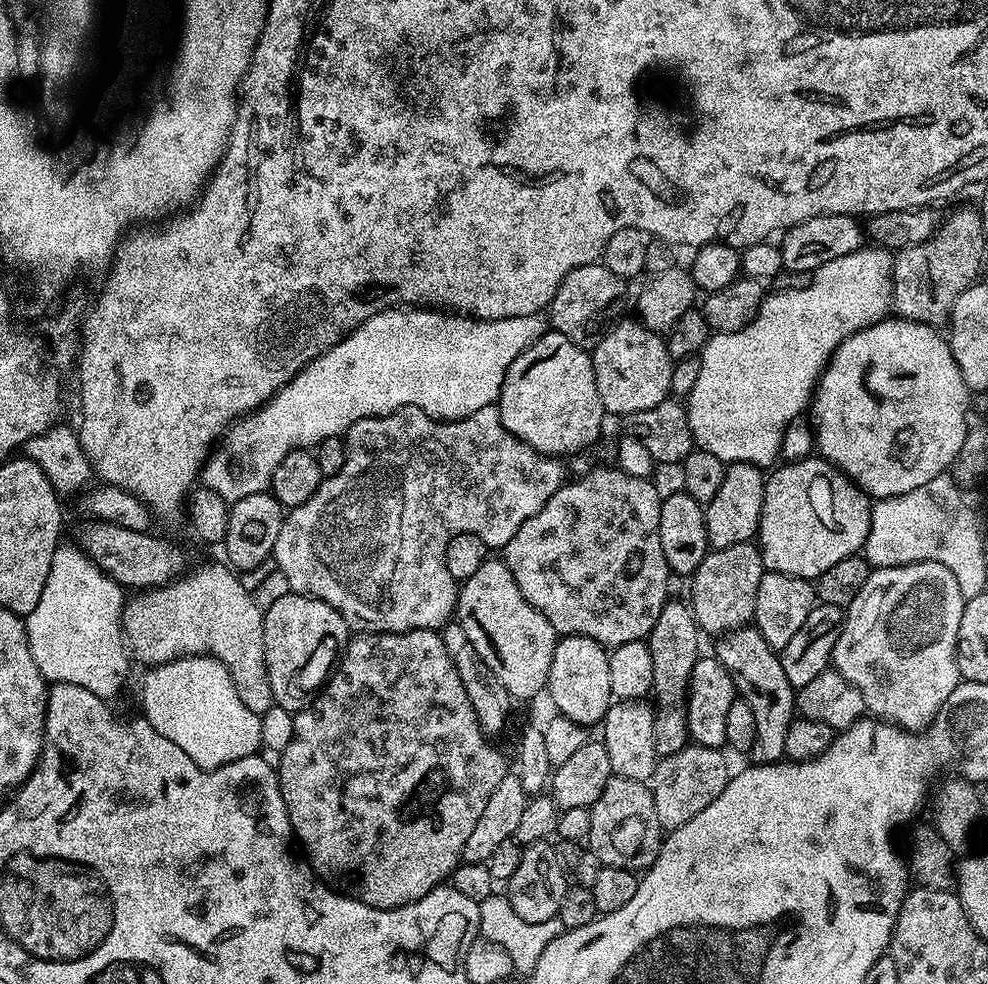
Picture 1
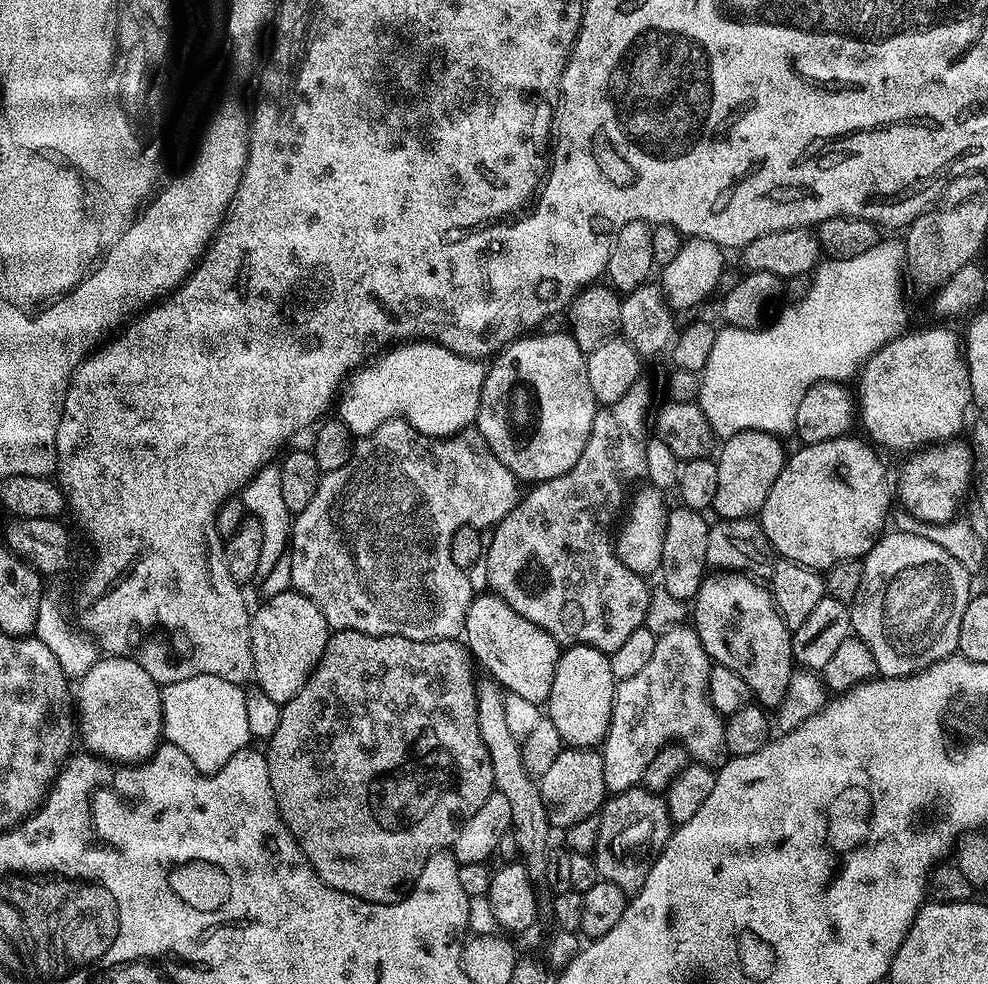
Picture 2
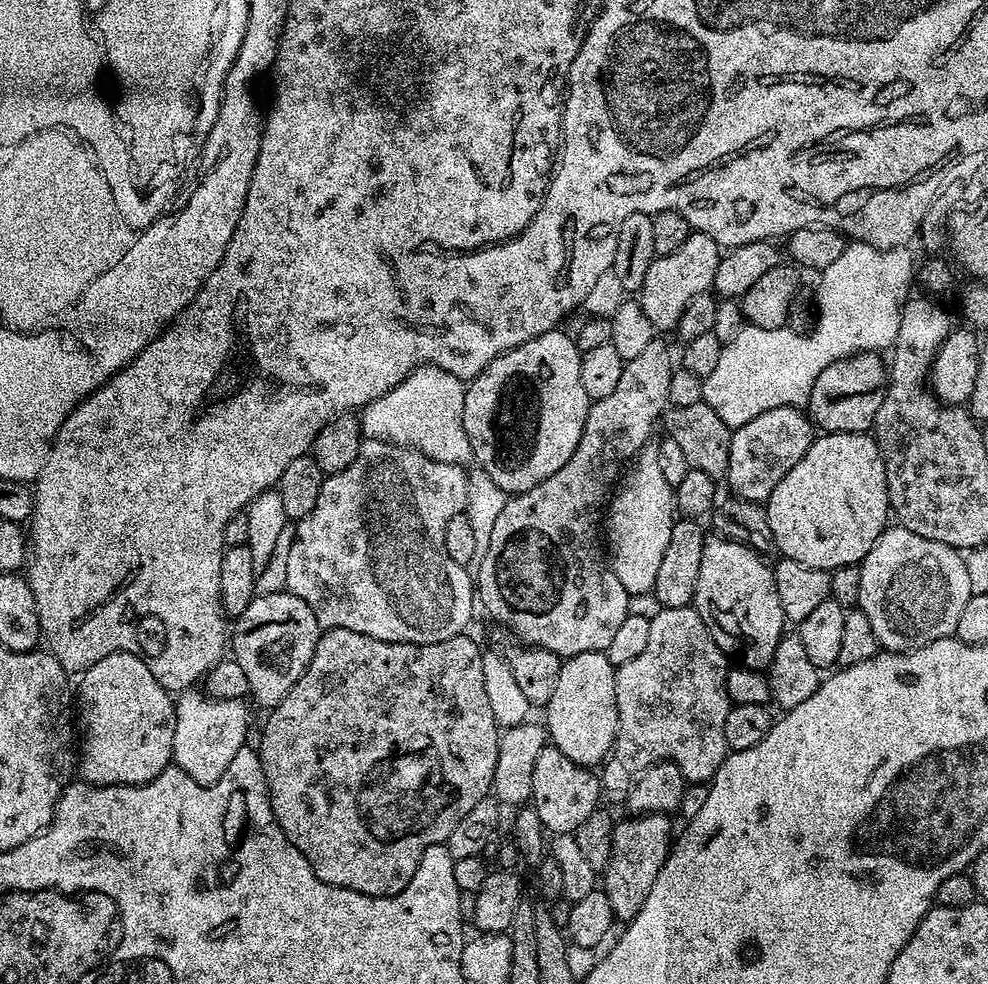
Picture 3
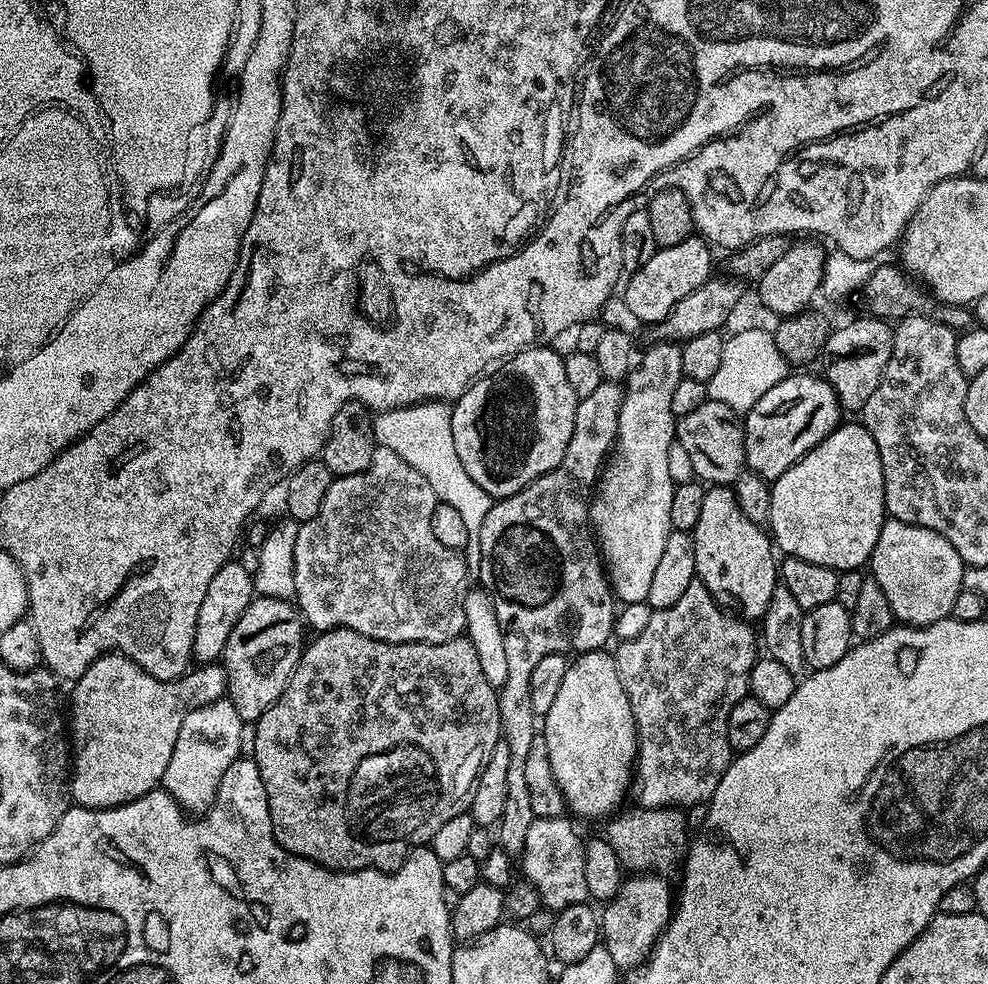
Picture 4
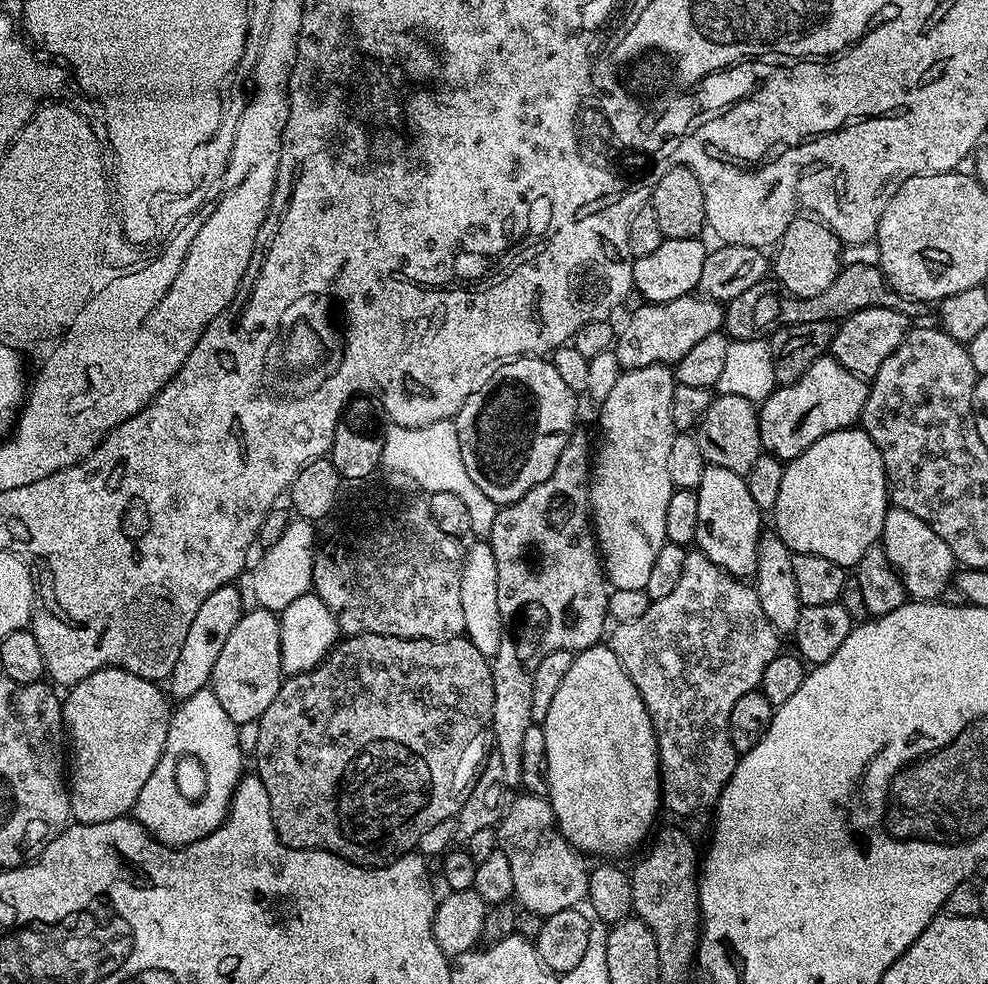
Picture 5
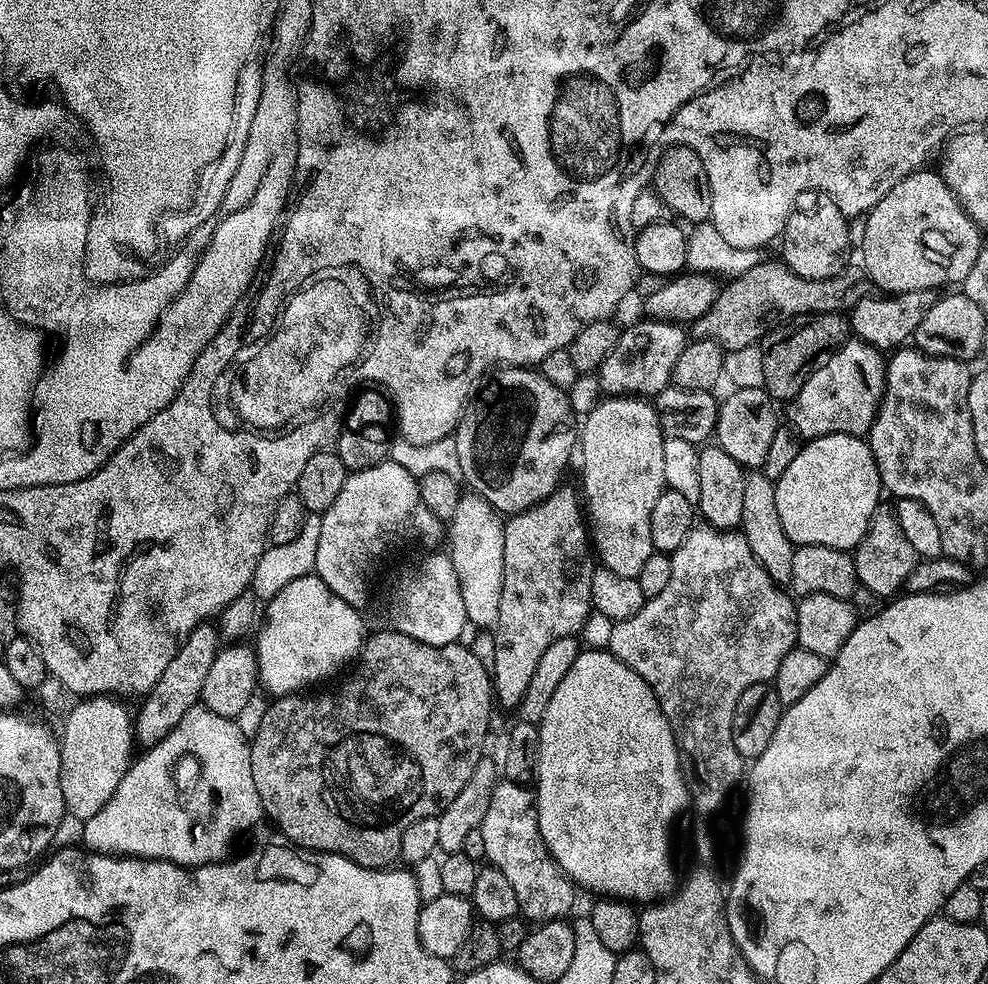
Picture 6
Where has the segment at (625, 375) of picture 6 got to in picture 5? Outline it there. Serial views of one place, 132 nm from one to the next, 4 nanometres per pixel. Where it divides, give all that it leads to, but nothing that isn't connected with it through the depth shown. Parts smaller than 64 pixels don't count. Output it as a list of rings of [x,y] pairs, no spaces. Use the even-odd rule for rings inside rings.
[[[699,294],[674,298],[665,304],[644,303],[640,310],[634,310],[627,317],[628,325],[619,329],[614,341],[614,353],[621,369],[642,368],[655,364],[676,365],[706,334],[714,334],[724,327],[724,308],[717,301],[707,299]]]

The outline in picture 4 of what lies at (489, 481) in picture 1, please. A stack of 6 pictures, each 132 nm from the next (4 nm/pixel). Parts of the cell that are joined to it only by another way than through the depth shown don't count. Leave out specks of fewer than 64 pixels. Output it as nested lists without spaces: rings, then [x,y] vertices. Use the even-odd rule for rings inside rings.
[[[377,447],[370,466],[362,474],[335,477],[326,490],[326,498],[322,502],[322,510],[314,514],[314,518],[303,521],[298,530],[298,538],[294,547],[294,582],[296,583],[295,603],[298,611],[306,621],[309,629],[327,630],[329,628],[349,628],[358,630],[358,634],[366,634],[375,640],[385,640],[391,644],[441,644],[447,640],[457,639],[464,632],[464,595],[470,591],[470,573],[467,567],[459,566],[458,553],[442,546],[438,538],[434,538],[434,510],[438,501],[430,482],[410,466],[410,462],[402,462],[394,450]]]

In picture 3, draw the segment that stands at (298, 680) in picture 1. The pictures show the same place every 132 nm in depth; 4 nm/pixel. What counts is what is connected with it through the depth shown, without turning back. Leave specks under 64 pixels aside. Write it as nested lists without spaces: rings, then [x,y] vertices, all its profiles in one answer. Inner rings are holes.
[[[283,590],[265,596],[256,595],[250,606],[235,617],[230,632],[230,652],[246,673],[248,696],[256,699],[264,710],[282,702],[282,698],[290,694],[290,686],[294,686],[306,670],[310,658],[314,658],[314,646],[318,646],[321,631],[314,610],[310,610],[310,606],[293,592]]]

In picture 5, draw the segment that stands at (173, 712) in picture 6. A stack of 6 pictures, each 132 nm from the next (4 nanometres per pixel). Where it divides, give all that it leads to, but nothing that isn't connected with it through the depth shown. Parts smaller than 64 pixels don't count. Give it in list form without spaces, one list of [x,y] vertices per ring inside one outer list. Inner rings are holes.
[[[235,583],[218,586],[218,590],[209,594],[206,602],[198,606],[198,614],[194,614],[194,622],[190,622],[190,631],[186,633],[186,642],[182,642],[182,651],[178,653],[178,662],[174,662],[174,670],[166,681],[167,695],[173,701],[189,700],[194,694],[198,694],[198,690],[209,687],[214,674],[214,662],[218,662],[218,653],[226,643],[226,638],[230,638],[230,630],[238,626],[245,611],[240,589]]]

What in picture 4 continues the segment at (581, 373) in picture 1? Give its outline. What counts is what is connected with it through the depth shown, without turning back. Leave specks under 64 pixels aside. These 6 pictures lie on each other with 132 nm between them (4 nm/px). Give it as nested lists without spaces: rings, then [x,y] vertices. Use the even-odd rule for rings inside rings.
[[[552,346],[525,348],[515,356],[507,357],[495,371],[487,378],[477,379],[451,405],[452,429],[454,450],[458,450],[462,466],[466,466],[466,474],[470,474],[470,478],[474,478],[486,494],[503,498],[520,492],[527,484],[554,470],[554,466],[562,462],[562,454],[566,454],[566,446],[570,446],[570,434],[574,434],[578,398],[574,394],[574,386],[570,386],[566,378],[564,356],[556,353]]]

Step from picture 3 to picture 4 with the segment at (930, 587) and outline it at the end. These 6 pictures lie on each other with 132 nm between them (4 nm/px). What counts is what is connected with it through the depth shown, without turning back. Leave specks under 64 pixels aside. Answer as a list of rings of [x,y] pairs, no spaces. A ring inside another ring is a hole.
[[[885,519],[870,561],[871,579],[878,582],[893,617],[904,626],[927,626],[951,617],[954,598],[962,591],[965,562],[938,534],[929,528]]]

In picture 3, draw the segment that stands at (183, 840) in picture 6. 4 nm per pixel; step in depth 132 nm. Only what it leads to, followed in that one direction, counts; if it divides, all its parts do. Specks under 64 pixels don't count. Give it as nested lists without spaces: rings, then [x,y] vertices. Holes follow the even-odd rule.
[[[185,691],[175,701],[176,725],[172,758],[175,767],[190,774],[194,782],[207,786],[216,784],[218,778],[226,774],[226,766],[234,762],[234,754],[245,747],[244,739],[250,717],[244,700],[217,700],[203,691],[196,691]]]

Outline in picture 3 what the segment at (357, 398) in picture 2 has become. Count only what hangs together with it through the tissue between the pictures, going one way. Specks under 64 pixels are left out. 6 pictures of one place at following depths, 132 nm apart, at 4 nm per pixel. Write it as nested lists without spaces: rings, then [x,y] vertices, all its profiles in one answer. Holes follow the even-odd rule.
[[[415,368],[398,386],[365,404],[359,413],[361,433],[369,440],[385,440],[416,448],[438,462],[468,466],[473,463],[470,442],[462,422],[463,379],[441,368]]]

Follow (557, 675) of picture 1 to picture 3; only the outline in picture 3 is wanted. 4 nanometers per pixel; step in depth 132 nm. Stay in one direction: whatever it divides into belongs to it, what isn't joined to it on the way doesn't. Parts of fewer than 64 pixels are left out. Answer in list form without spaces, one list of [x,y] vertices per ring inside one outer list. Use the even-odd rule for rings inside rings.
[[[583,652],[567,657],[560,665],[558,686],[554,686],[546,712],[551,743],[562,750],[566,758],[585,766],[596,766],[600,759],[603,761],[613,751],[616,732],[620,728],[616,705],[616,668],[607,655],[603,652]]]

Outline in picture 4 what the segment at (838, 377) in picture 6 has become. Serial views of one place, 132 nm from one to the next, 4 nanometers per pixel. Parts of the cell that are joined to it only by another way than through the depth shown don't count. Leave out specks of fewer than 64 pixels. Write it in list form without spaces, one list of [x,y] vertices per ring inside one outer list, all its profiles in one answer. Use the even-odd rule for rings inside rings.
[[[785,376],[778,386],[770,386],[743,417],[747,471],[757,472],[769,482],[778,479],[841,423],[842,409],[836,392],[827,380],[816,376]]]

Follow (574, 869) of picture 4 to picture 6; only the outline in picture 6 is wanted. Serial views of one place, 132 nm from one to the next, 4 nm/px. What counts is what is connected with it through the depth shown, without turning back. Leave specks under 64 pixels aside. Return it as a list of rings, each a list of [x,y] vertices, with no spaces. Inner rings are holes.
[[[501,779],[494,786],[490,810],[479,826],[485,842],[486,860],[506,874],[517,894],[519,915],[529,922],[567,917],[576,900],[577,885],[558,866],[540,833],[536,817],[536,797],[525,785]]]

